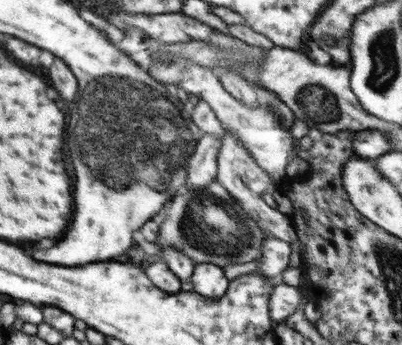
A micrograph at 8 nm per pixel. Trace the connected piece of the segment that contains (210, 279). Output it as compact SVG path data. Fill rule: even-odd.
M196 263L191 282L193 290L206 298L224 296L229 285L223 269L210 263Z

